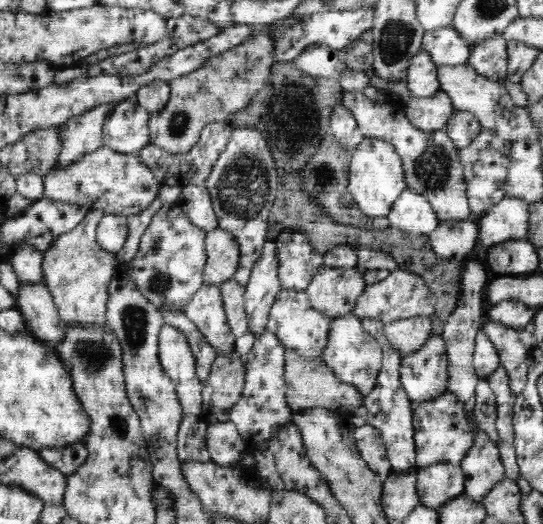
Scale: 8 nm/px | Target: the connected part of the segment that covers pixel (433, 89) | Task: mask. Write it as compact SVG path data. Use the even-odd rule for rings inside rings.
M422 50L412 58L407 68L407 90L410 96L432 99L440 94L439 82L436 77L436 65Z

